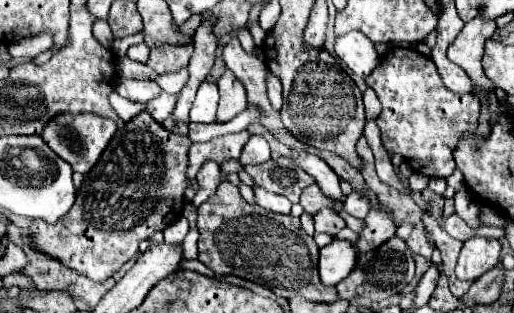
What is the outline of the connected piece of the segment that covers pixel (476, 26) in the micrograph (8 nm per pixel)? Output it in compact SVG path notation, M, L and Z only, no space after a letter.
M483 18L469 20L447 50L449 60L459 64L475 84L481 84L481 90L493 90L493 84L483 74L481 58L485 50L485 40L493 36L495 28L495 22L487 22Z

